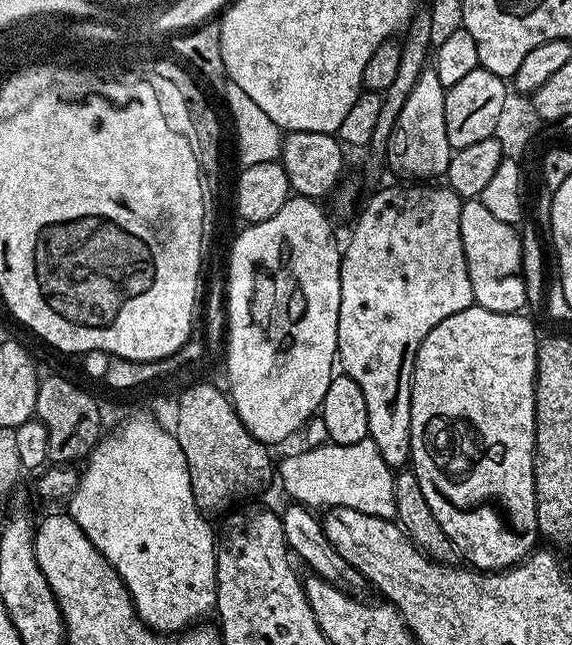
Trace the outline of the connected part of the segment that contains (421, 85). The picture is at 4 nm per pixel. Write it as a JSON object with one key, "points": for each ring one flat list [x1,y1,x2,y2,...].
{"points":[[427,64,419,74,418,82,407,95,402,114,396,120,396,128,388,140,385,160,389,173,409,180,434,180,443,177,449,168,453,149,446,137,445,94,438,79,435,65]]}

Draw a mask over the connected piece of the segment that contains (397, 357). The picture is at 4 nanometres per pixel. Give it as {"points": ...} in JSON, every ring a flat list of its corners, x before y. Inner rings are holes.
{"points":[[416,182,413,188,384,188,376,192,368,200,364,209,359,209,355,217,356,229,352,237,342,248,340,257,340,305,338,306,338,340,336,342,336,355,339,367,343,375,354,378,358,387,362,389,362,395,366,398,366,418,368,419,368,434,382,454,382,458,393,470,400,470,409,463,410,449,410,406,412,405,412,367,416,361,416,351,421,342,442,322,442,318,450,318,450,314,458,314,458,310,466,310,473,307,472,287,470,286,470,274,466,270,466,258,462,250,462,234,460,233,460,215,462,214,462,197,453,188,441,186,436,182]]}

